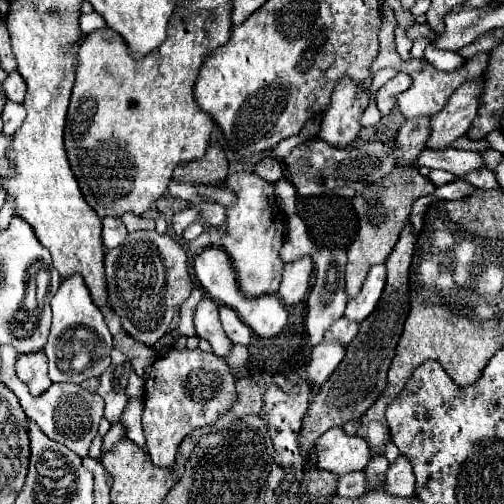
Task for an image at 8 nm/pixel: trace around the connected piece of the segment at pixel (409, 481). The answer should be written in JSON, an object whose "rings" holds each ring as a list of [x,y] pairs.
{"rings":[[[399,456],[395,464],[387,470],[387,486],[385,492],[399,498],[415,498],[415,476],[411,470],[411,462],[405,456]]]}

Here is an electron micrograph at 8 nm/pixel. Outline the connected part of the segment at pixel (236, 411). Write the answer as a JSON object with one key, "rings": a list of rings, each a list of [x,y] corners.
{"rings":[[[249,378],[236,380],[236,390],[239,392],[239,404],[235,404],[229,412],[219,416],[219,420],[215,424],[217,430],[227,428],[231,422],[235,422],[247,414],[261,414],[263,396],[261,396],[261,392],[253,380],[249,380]]]}

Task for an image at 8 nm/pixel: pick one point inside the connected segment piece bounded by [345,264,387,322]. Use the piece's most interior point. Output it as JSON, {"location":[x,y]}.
{"location":[358,309]}

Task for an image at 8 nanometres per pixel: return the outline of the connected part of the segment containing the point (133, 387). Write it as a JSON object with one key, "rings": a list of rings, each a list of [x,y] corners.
{"rings":[[[131,372],[129,386],[127,386],[127,394],[129,396],[143,396],[143,380],[135,372]]]}

